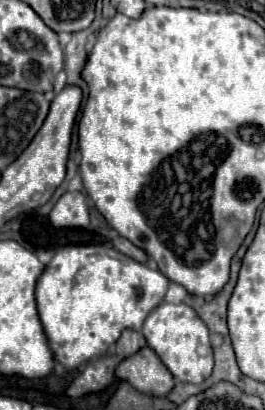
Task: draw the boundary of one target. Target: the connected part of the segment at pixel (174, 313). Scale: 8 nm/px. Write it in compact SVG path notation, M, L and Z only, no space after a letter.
M161 302L147 318L141 328L149 348L157 352L169 372L181 382L199 384L211 376L213 370L213 348L209 342L209 328L199 318L199 314L187 304L169 304Z

